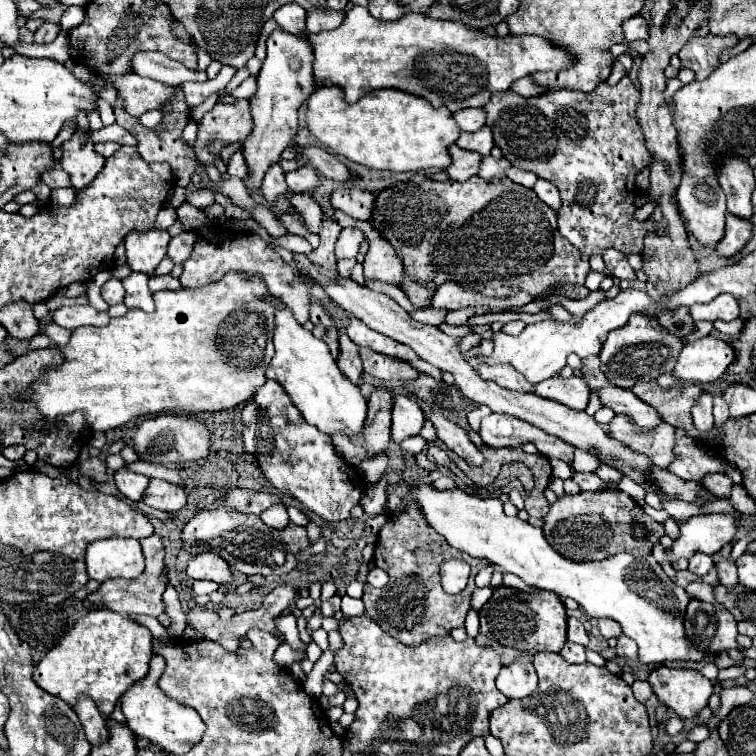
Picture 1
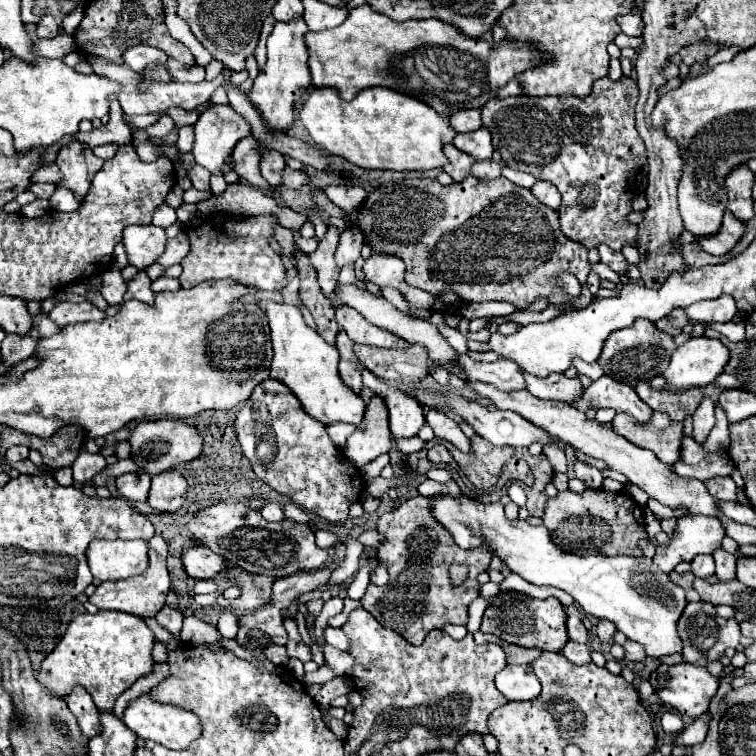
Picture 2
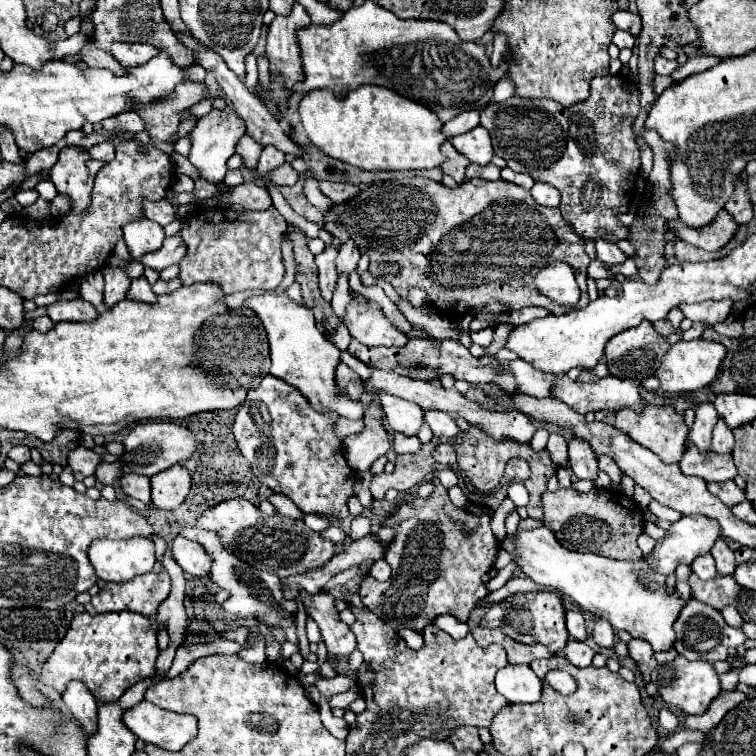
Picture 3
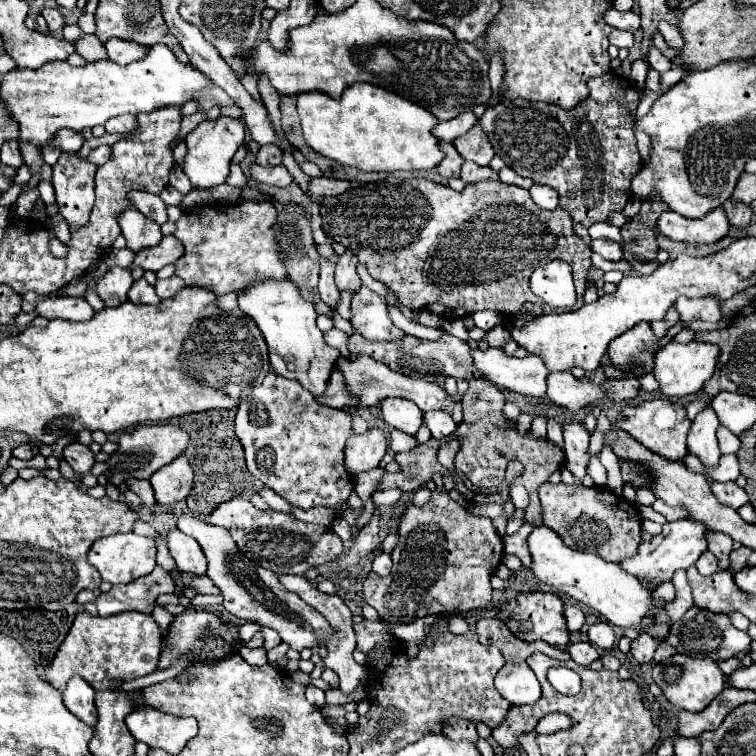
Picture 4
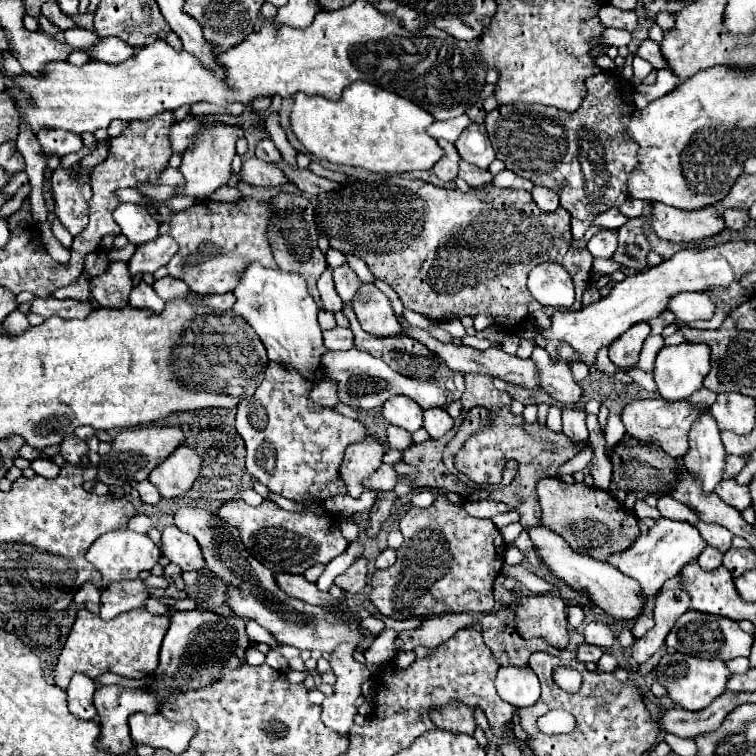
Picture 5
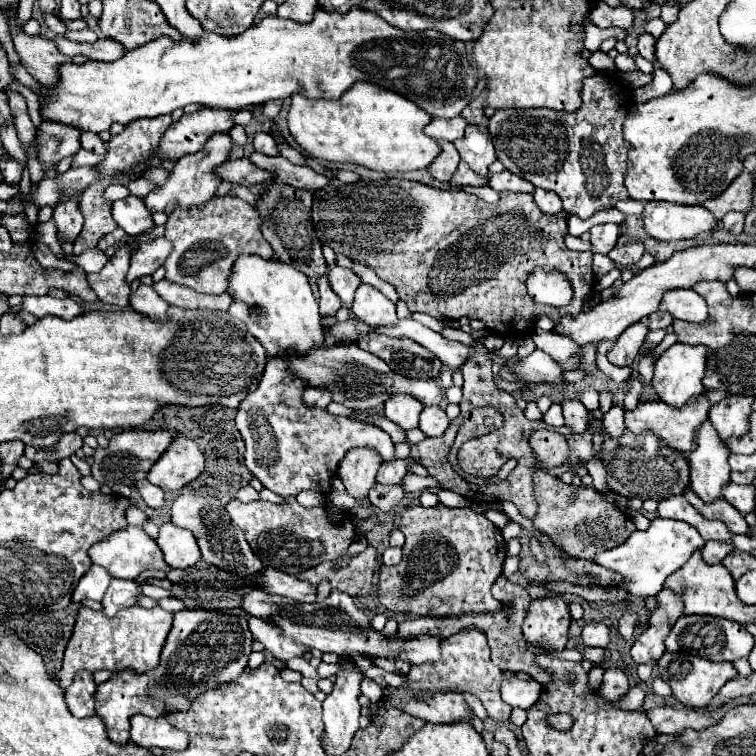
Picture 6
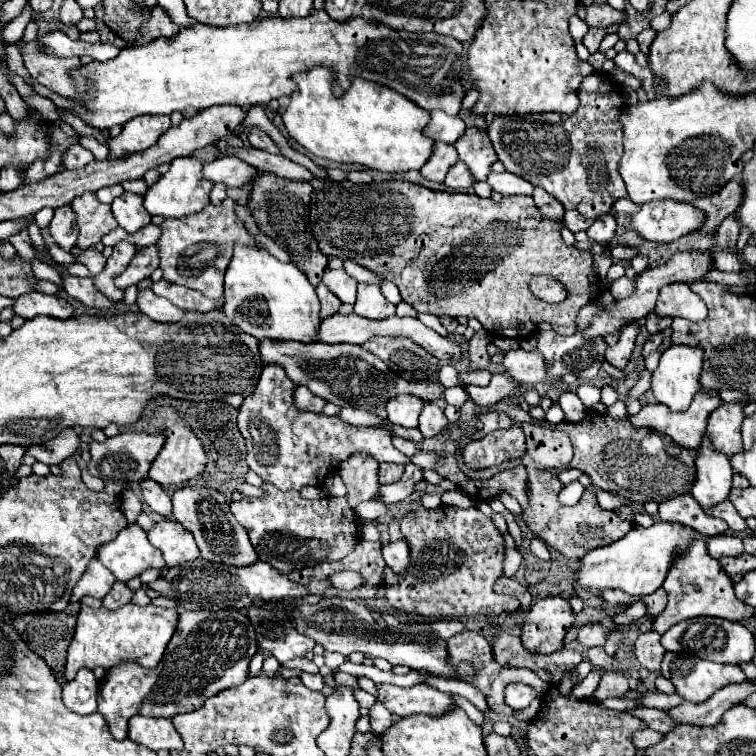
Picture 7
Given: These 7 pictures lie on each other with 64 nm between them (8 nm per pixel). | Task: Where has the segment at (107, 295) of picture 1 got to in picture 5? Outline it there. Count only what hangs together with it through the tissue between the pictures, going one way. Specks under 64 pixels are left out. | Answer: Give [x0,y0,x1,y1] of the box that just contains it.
[90,262,132,308]

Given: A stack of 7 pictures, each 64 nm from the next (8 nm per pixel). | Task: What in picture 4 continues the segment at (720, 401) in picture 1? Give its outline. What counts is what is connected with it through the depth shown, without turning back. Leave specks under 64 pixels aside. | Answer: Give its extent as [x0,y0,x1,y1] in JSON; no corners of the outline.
[720,430,740,454]

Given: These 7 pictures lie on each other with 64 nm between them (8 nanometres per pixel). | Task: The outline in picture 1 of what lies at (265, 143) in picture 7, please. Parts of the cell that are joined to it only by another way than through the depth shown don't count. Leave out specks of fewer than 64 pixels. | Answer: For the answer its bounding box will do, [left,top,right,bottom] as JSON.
[262,164,286,204]

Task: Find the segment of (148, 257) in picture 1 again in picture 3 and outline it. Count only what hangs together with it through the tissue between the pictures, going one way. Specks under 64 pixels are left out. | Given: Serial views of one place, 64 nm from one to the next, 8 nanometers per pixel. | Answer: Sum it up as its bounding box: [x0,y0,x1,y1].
[124,218,164,260]

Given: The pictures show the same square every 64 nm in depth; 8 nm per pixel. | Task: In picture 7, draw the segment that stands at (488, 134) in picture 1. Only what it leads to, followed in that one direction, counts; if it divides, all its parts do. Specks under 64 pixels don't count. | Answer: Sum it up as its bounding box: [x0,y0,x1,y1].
[454,128,498,180]

